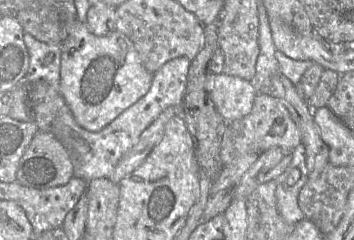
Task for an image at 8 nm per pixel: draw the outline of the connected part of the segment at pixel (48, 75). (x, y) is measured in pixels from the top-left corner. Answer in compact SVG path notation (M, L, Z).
M24 33L24 42L28 50L29 65L25 75L25 84L36 80L47 81L55 90L60 89L60 45L41 42L29 33Z

